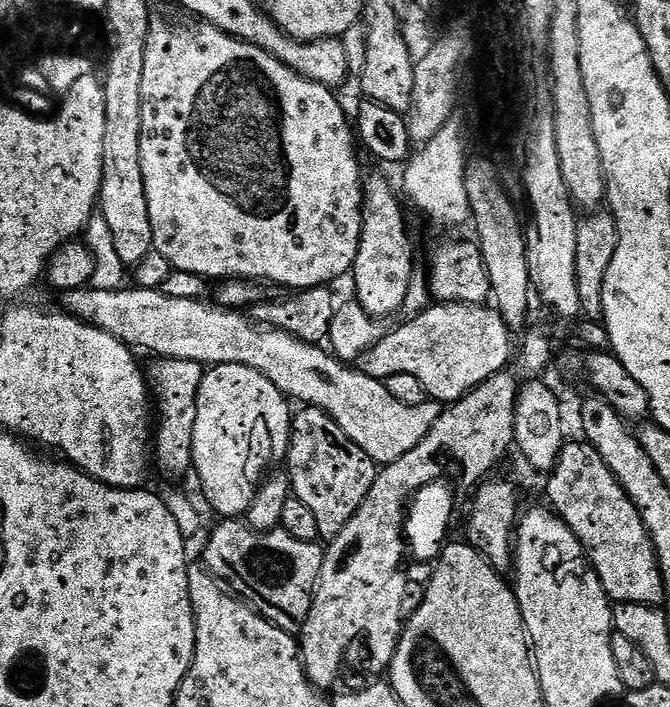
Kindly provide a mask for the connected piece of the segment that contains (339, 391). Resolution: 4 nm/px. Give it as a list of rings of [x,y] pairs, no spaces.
[[[123,286],[114,290],[76,288],[73,292],[63,293],[62,299],[63,307],[72,316],[93,324],[95,328],[106,330],[106,334],[118,338],[133,350],[145,348],[146,351],[153,352],[153,357],[165,360],[190,360],[205,366],[241,364],[258,370],[266,378],[270,378],[270,382],[274,382],[274,386],[278,386],[278,390],[283,392],[289,401],[301,400],[301,405],[321,408],[327,416],[334,418],[334,422],[338,422],[338,426],[346,430],[348,437],[358,446],[362,446],[368,457],[380,466],[392,464],[418,446],[430,434],[442,411],[441,405],[431,398],[422,402],[422,406],[406,406],[390,395],[384,381],[367,377],[364,372],[341,362],[331,351],[315,344],[304,344],[289,332],[278,332],[261,326],[239,311],[221,308],[212,302],[204,304],[208,302],[203,299],[170,298],[163,290],[135,286]]]

